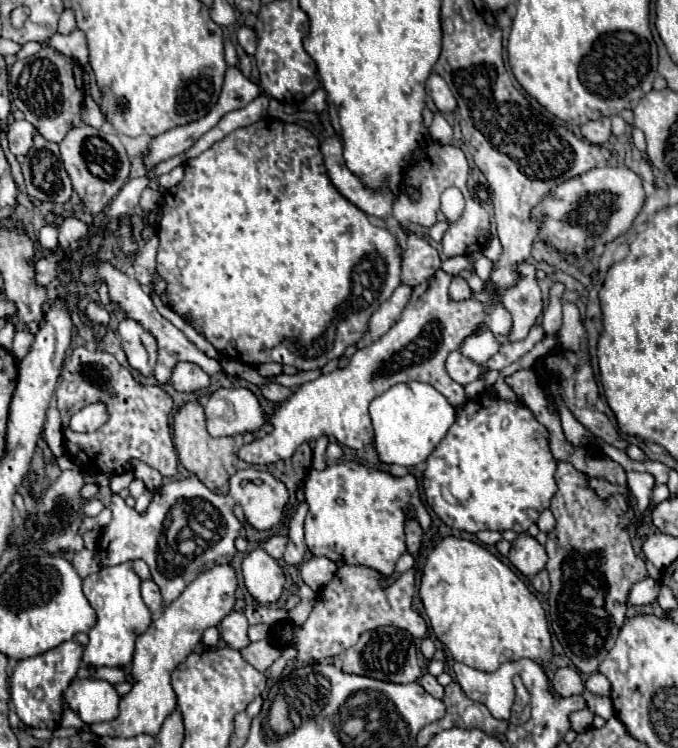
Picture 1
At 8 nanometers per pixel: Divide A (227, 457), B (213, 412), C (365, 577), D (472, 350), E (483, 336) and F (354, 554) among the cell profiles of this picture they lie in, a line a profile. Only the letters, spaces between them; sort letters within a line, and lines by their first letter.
A
B
C
D E
F

